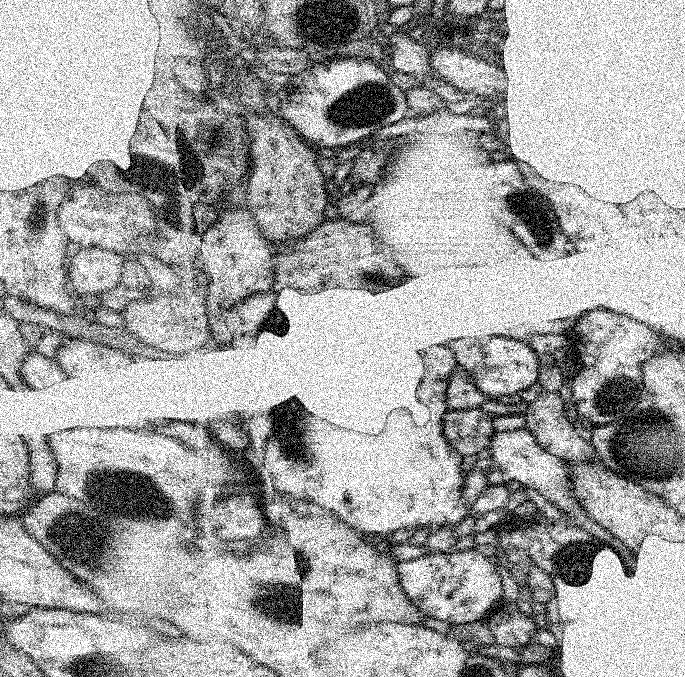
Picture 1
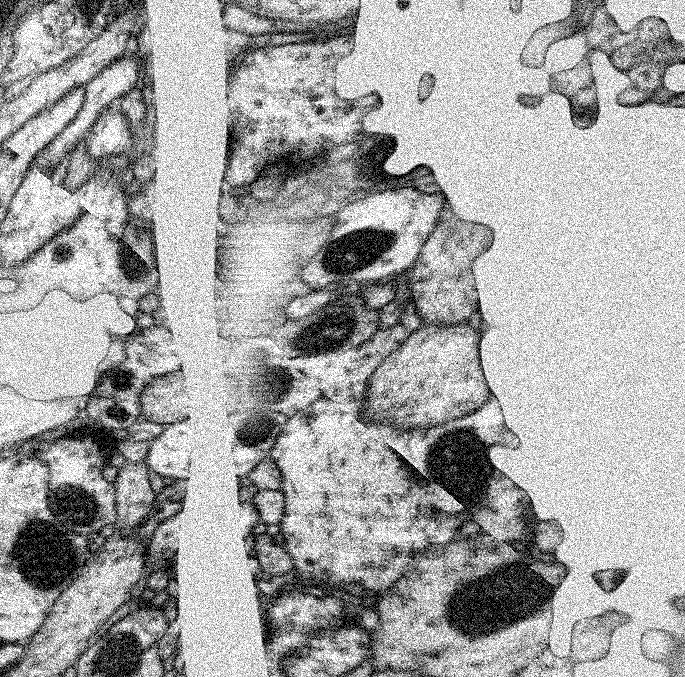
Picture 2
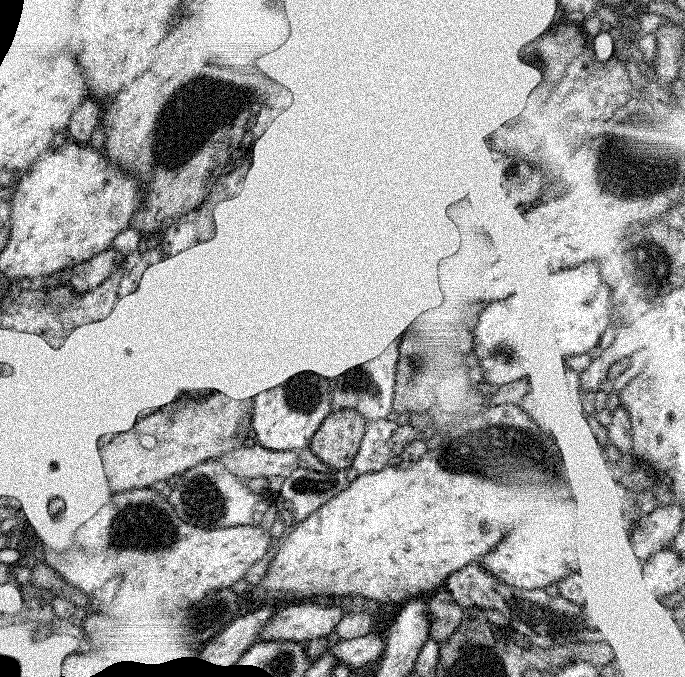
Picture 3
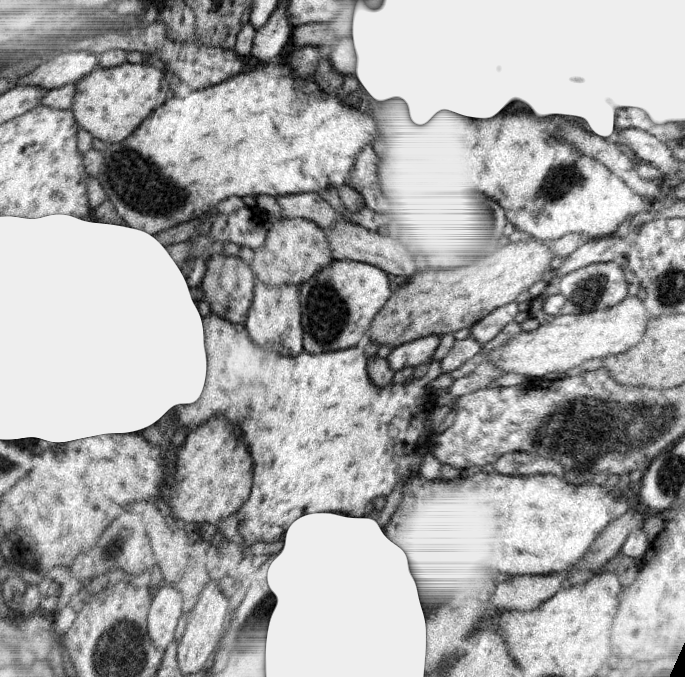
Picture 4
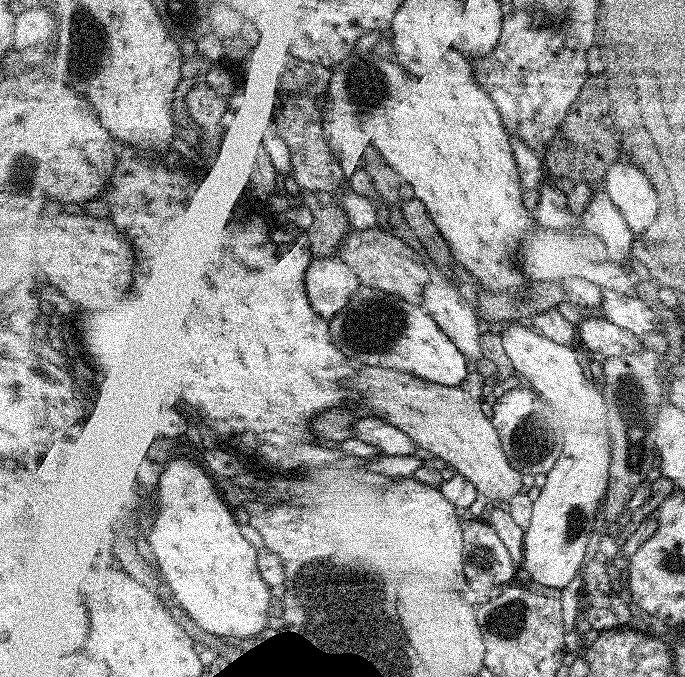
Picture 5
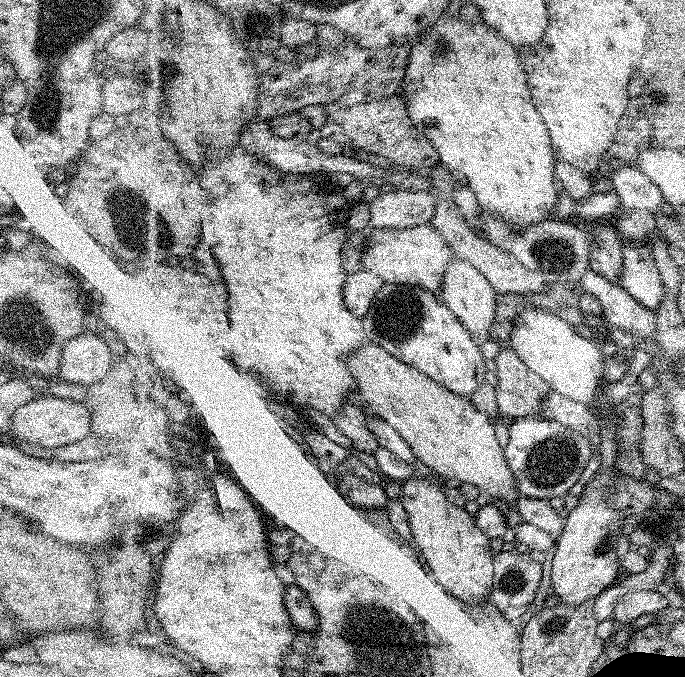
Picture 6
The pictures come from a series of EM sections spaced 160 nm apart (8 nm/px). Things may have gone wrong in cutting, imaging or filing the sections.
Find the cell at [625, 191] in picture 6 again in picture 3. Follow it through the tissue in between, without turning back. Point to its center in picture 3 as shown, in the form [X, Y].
[352, 654]

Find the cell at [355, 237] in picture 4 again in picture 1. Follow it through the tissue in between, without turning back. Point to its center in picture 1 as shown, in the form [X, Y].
[546, 416]

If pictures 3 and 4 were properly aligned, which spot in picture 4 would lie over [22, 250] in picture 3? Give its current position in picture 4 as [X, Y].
[622, 502]

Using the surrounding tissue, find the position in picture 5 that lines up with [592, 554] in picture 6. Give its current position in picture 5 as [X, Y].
[552, 555]

